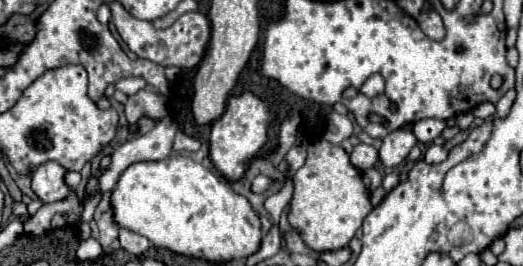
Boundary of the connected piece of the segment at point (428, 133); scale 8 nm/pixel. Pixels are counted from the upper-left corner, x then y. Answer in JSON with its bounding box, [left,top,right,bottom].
[412,119,446,143]

